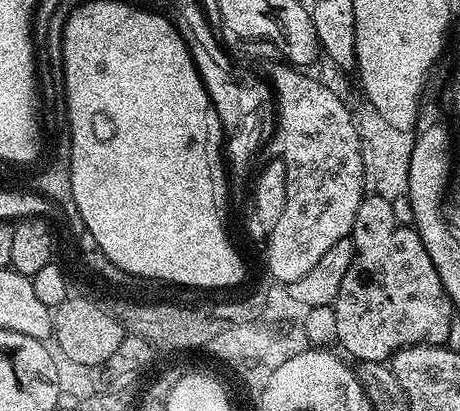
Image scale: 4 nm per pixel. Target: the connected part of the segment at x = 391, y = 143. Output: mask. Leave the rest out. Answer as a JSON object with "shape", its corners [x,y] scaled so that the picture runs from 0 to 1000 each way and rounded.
{"shape":[[[796,273],[772,297],[776,328],[785,336],[785,377],[793,401],[793,431],[809,470],[833,477],[850,496],[850,516],[859,516],[859,535],[878,550],[891,547],[889,509],[889,421],[893,418],[893,370],[898,367],[898,316],[850,311],[826,282]]]}

